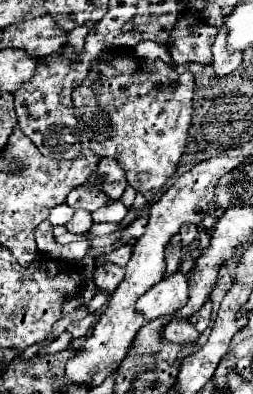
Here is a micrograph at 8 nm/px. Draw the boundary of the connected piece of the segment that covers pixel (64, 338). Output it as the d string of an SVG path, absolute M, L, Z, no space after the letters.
M65 331L65 333L61 333L51 345L47 345L47 347L41 347L39 351L37 351L37 355L51 355L51 353L57 353L57 351L63 351L65 347L69 347L69 343L71 343L71 335Z

